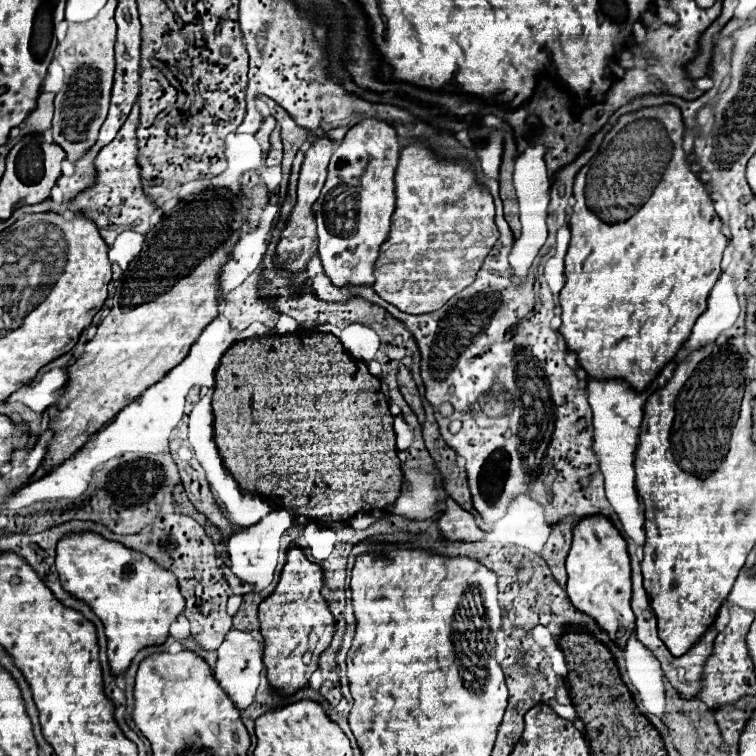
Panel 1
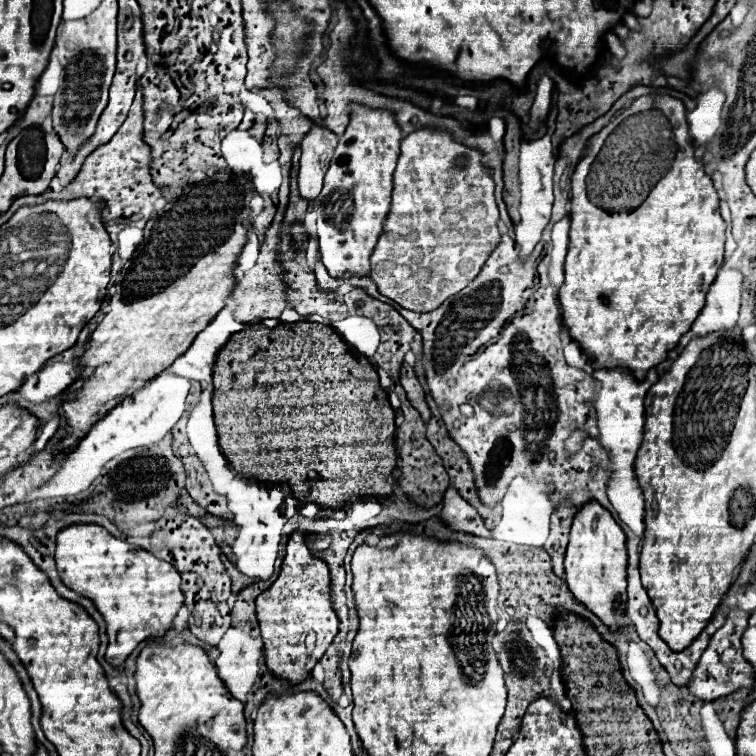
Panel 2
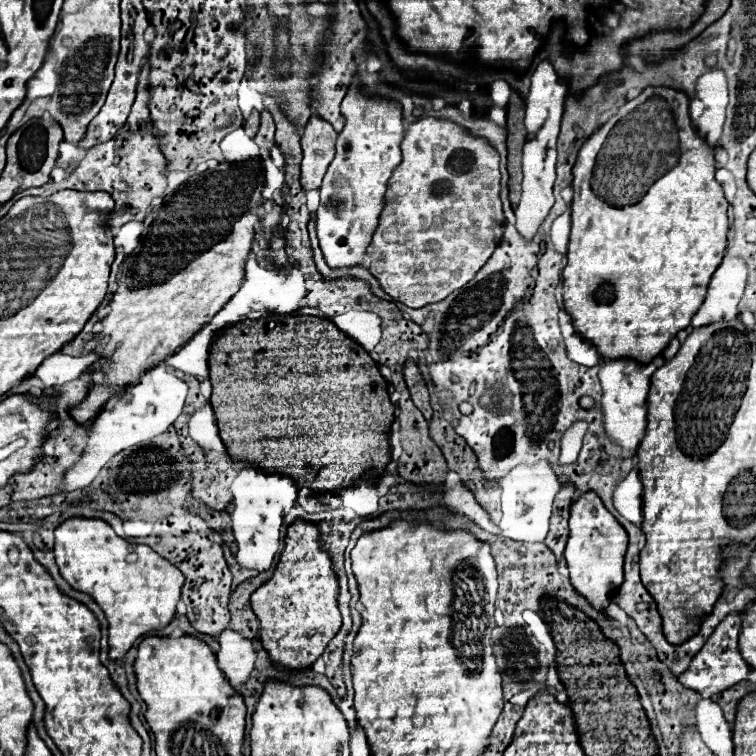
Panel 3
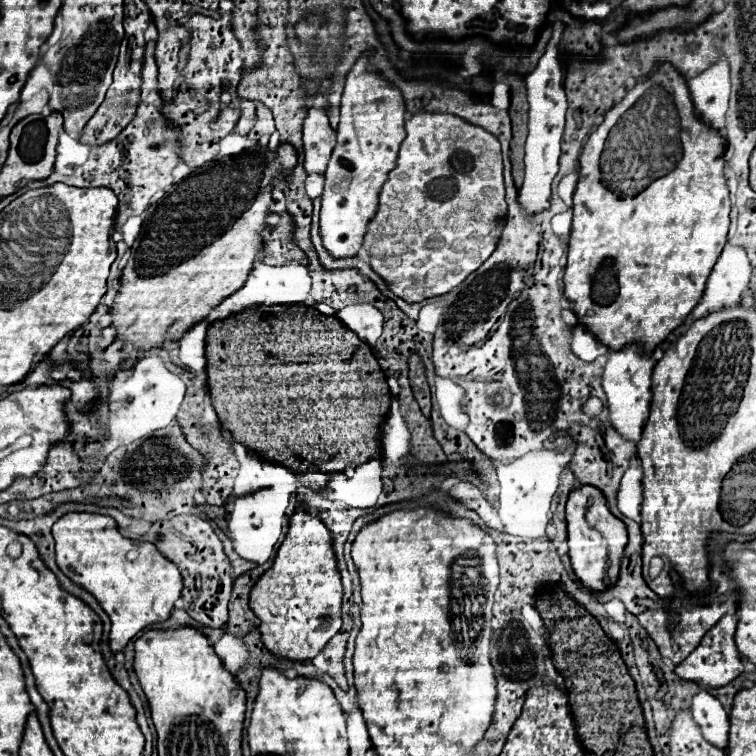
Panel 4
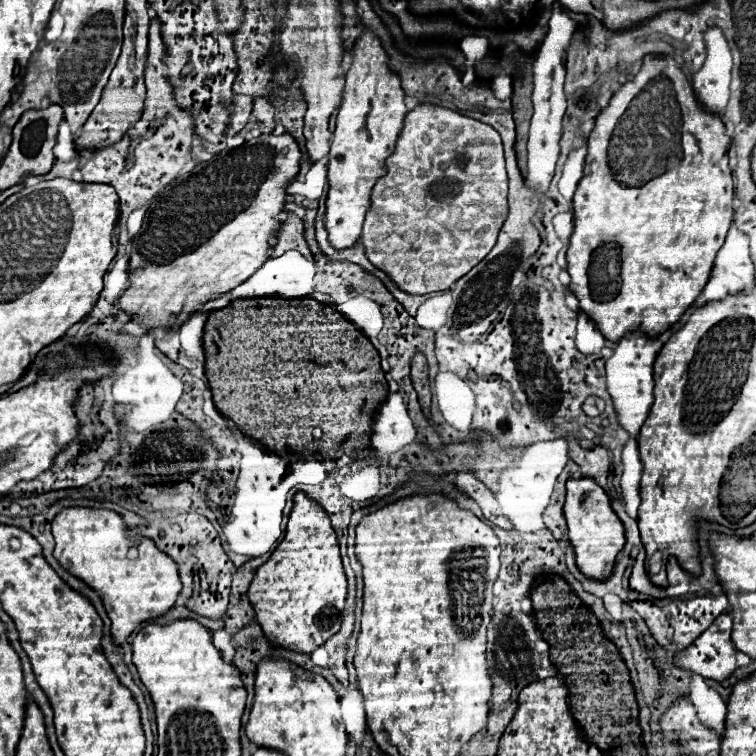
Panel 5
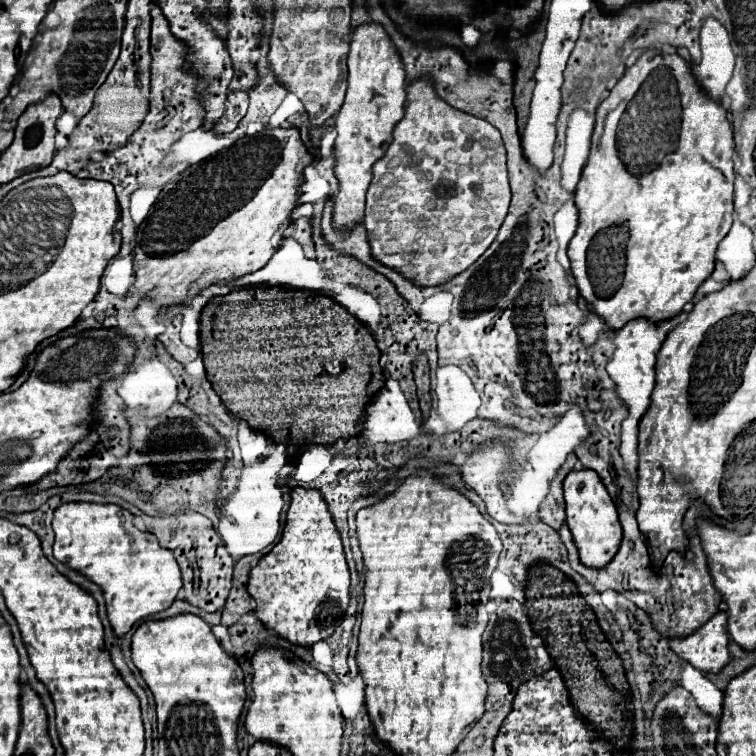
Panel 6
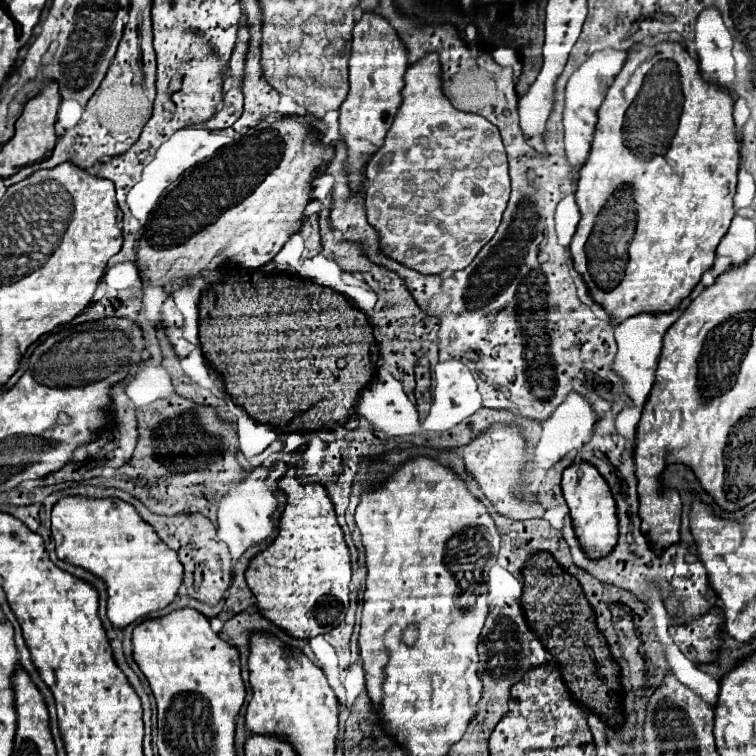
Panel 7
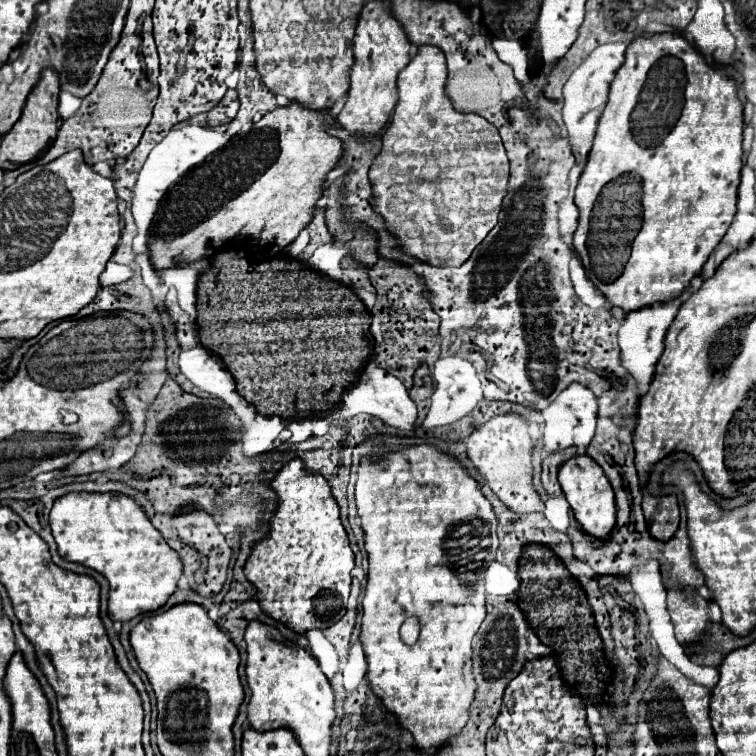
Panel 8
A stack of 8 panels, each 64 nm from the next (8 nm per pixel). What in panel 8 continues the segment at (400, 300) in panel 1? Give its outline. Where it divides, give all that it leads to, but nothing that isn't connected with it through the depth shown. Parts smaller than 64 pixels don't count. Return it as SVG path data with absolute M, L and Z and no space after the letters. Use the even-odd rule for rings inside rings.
M426 46L426 48L420 48L416 52L416 56L410 60L410 64L400 72L398 76L398 96L400 96L400 104L396 104L396 110L394 110L394 116L392 116L392 122L390 126L386 128L386 132L382 134L382 148L380 152L376 154L372 166L370 166L370 172L368 172L368 178L370 178L370 184L372 184L372 196L370 196L370 204L374 208L376 214L380 214L384 218L384 226L386 230L396 238L396 244L412 258L420 260L420 262L426 262L430 266L460 266L464 264L474 248L488 236L488 232L498 224L498 212L502 208L502 200L506 196L506 186L508 186L508 158L506 158L506 152L504 152L504 146L502 146L502 140L500 140L500 134L498 134L498 128L496 126L488 126L488 120L486 118L480 118L478 114L458 114L454 108L452 108L452 102L448 100L448 96L444 94L444 80L446 80L446 60L444 60L444 52L440 52L440 48L434 48L434 46Z

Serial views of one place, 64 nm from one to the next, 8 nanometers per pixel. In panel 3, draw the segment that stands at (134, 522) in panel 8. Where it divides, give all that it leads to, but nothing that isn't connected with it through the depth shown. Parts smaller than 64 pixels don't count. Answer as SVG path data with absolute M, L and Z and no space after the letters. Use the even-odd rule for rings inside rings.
M72 518L60 524L54 534L54 554L62 578L72 588L90 594L106 614L110 624L110 660L122 660L140 636L162 630L172 622L184 584L184 576L174 564L144 544L136 546L116 536L104 520Z

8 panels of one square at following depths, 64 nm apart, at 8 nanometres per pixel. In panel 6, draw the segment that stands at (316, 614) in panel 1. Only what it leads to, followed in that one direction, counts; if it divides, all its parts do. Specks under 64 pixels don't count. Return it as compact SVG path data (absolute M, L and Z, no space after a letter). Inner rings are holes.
M294 488L292 490L292 504L286 516L286 526L282 532L280 542L266 554L250 572L248 594L256 600L256 616L258 620L274 630L280 638L288 640L296 646L314 646L320 640L326 640L334 634L336 626L342 622L348 600L350 600L350 574L348 564L344 558L344 548L340 534L334 526L334 520L328 512L328 506L318 490L308 488Z

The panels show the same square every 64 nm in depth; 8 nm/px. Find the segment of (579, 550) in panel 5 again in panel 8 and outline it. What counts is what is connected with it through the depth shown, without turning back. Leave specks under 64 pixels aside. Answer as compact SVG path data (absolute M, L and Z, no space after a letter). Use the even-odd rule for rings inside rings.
M574 456L568 462L562 464L560 474L558 474L560 486L564 490L564 496L574 512L574 518L578 520L580 530L594 538L594 540L608 540L616 526L616 508L614 508L614 492L604 476L602 468L590 458L590 456Z

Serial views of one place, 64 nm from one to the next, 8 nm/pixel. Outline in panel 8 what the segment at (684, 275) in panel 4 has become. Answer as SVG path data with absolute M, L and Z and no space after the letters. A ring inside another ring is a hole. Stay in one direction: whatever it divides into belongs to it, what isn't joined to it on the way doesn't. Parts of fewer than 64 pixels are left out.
M666 32L666 34L656 34L652 38L640 36L634 42L630 42L630 46L626 48L626 62L616 72L616 78L610 84L610 96L598 122L594 146L590 150L588 162L576 186L576 206L580 210L580 220L578 220L578 230L574 232L572 246L586 270L586 276L610 302L610 308L622 308L622 312L628 314L652 304L674 300L686 290L690 280L702 272L706 260L722 240L724 232L728 230L736 214L740 168L742 168L742 128L744 128L742 104L738 100L736 82L726 78L720 66L712 66L706 60L702 60L702 54L694 46L690 46L682 34Z

